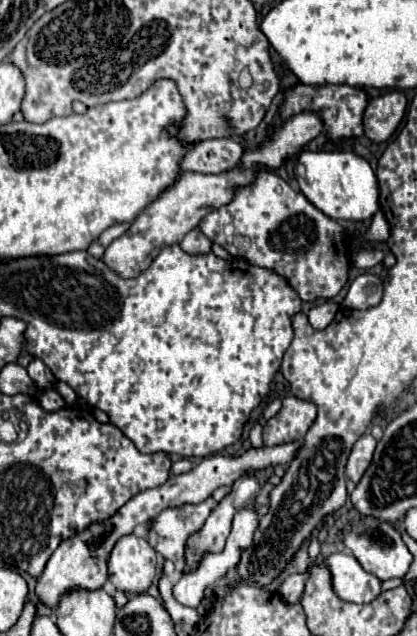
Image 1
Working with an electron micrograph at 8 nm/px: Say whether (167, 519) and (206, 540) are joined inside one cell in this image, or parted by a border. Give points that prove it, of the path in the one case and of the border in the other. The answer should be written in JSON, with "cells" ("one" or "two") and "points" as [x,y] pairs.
{"cells":"two","points":[[195,536],[197,533],[200,533],[200,530],[204,527],[204,524],[206,523],[208,516],[212,513],[212,510],[216,508],[217,502]]}

